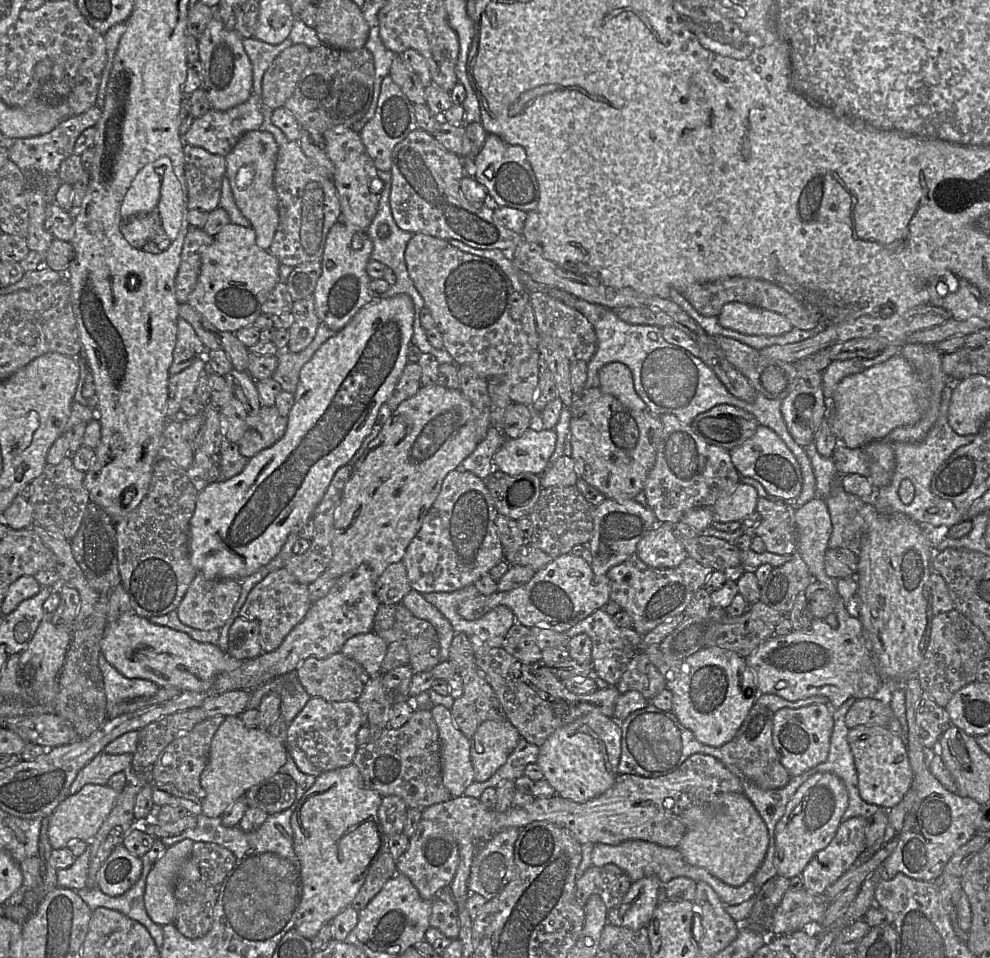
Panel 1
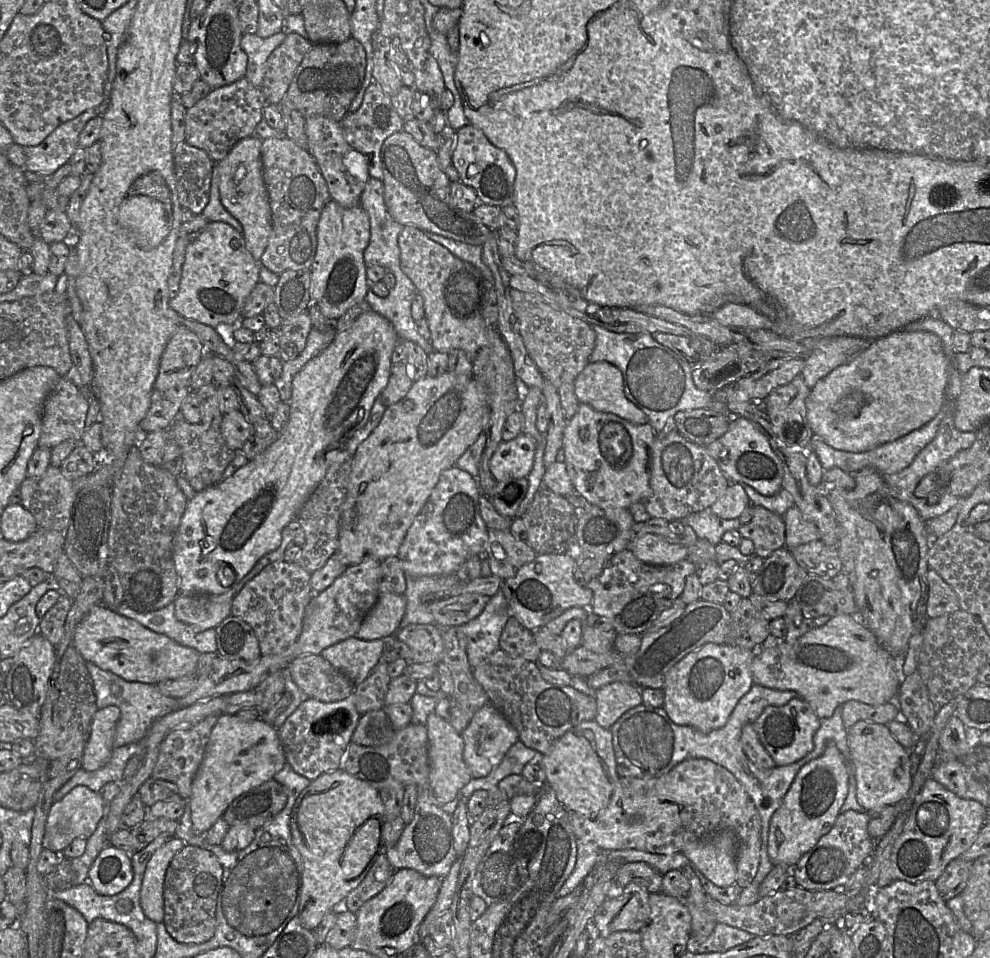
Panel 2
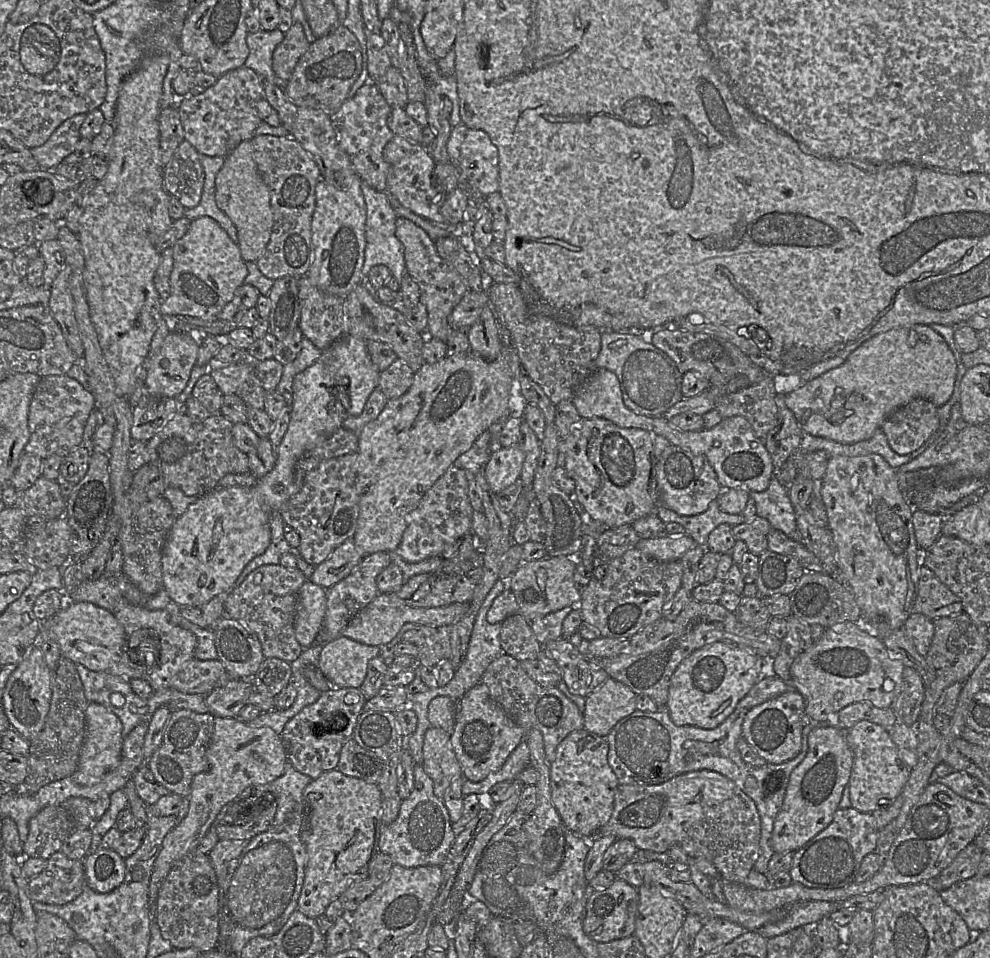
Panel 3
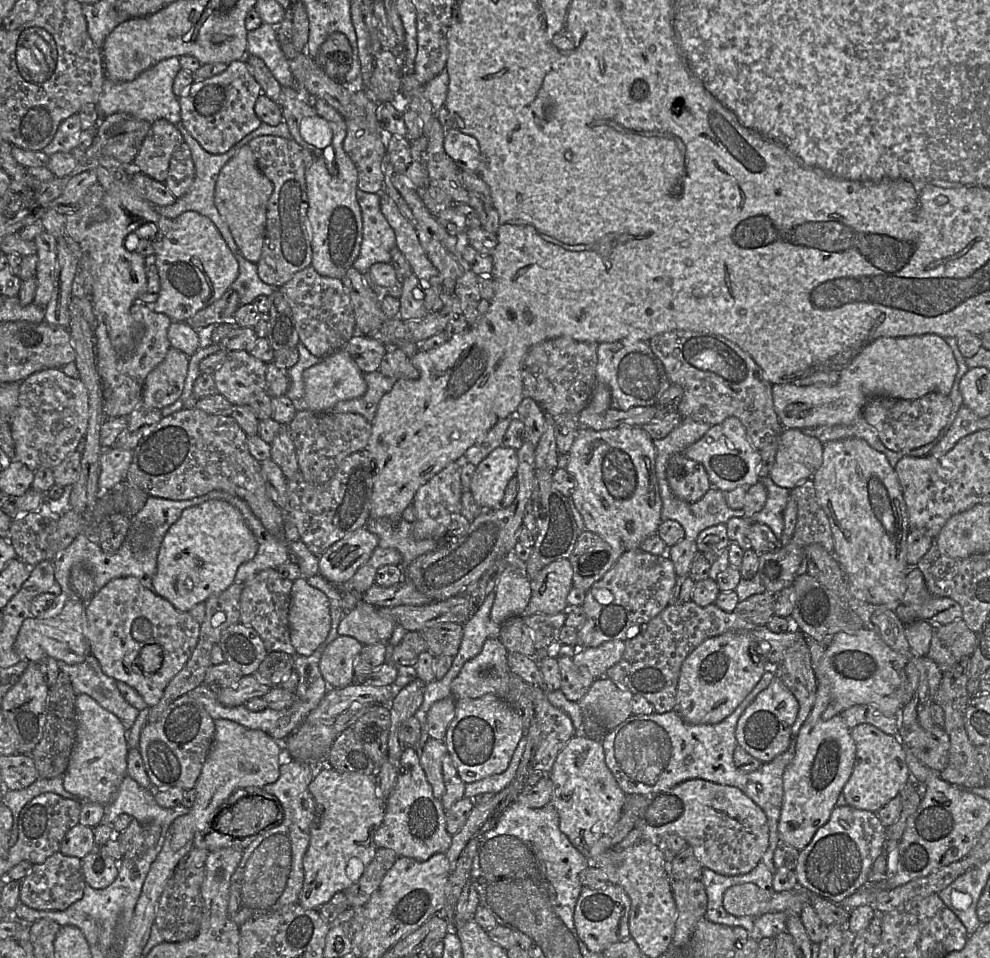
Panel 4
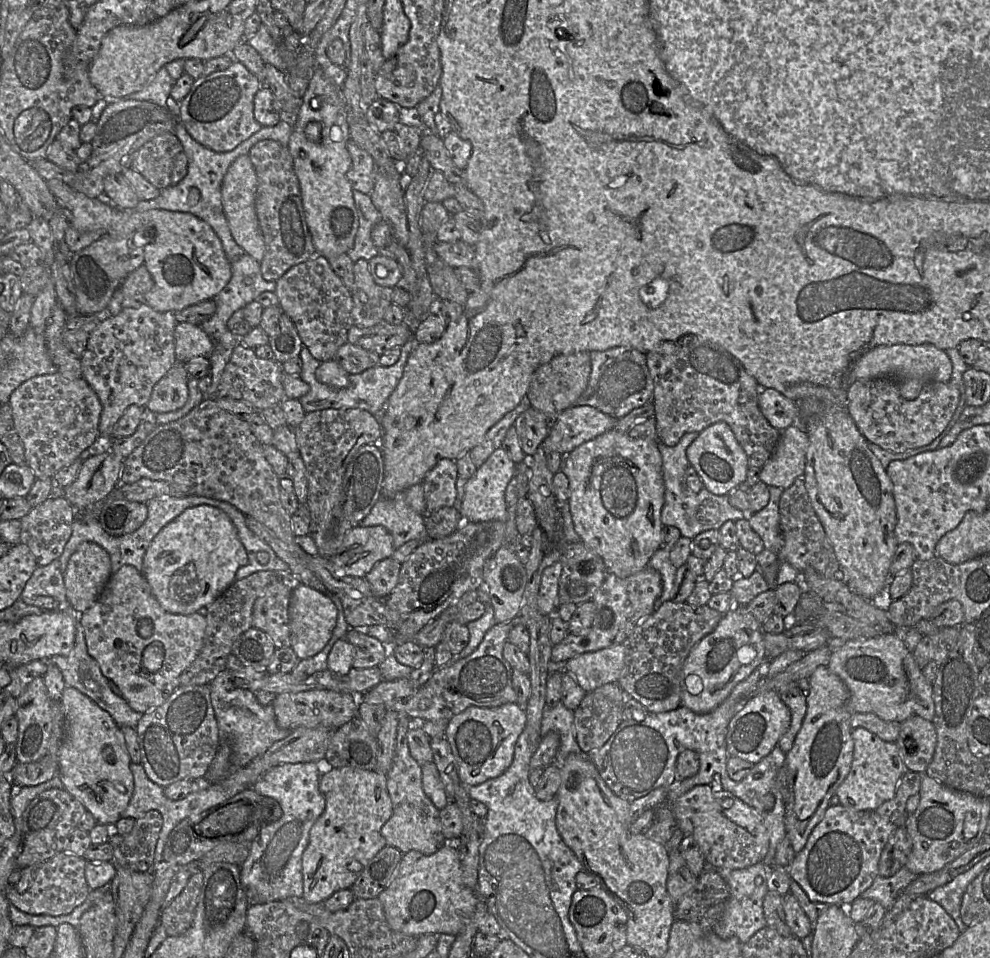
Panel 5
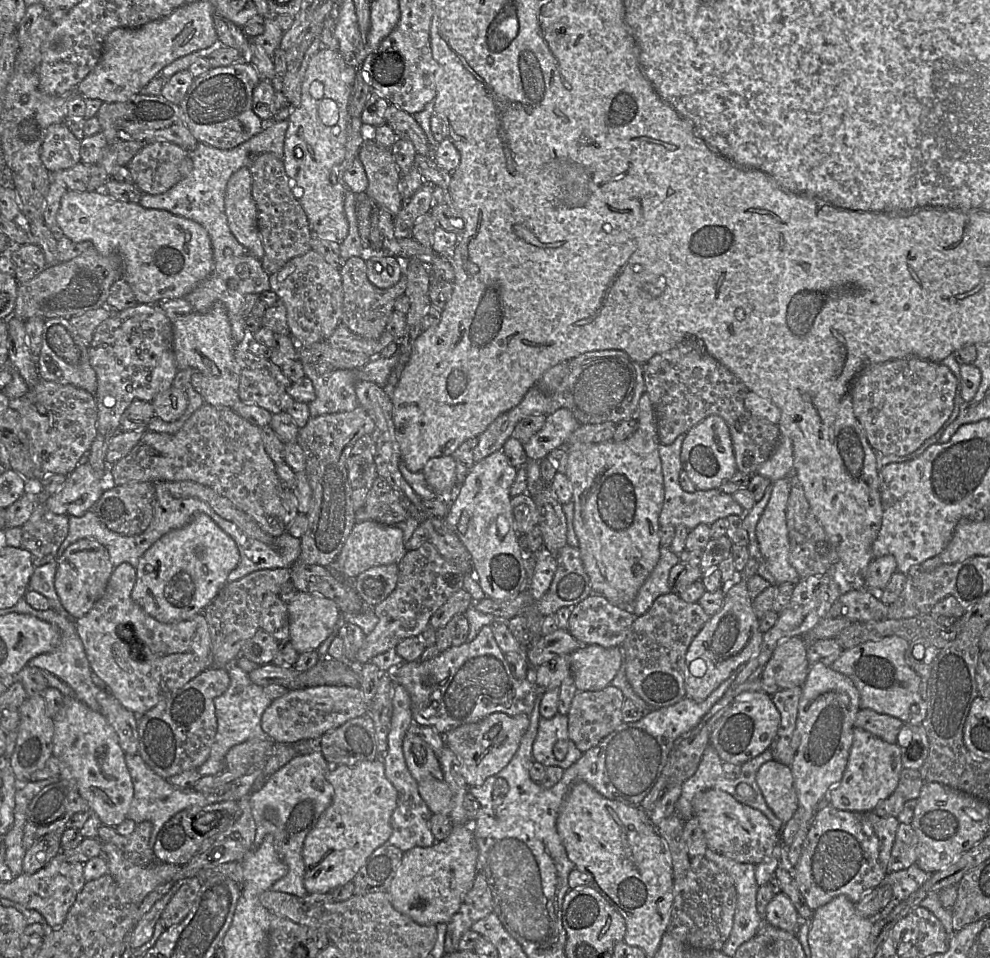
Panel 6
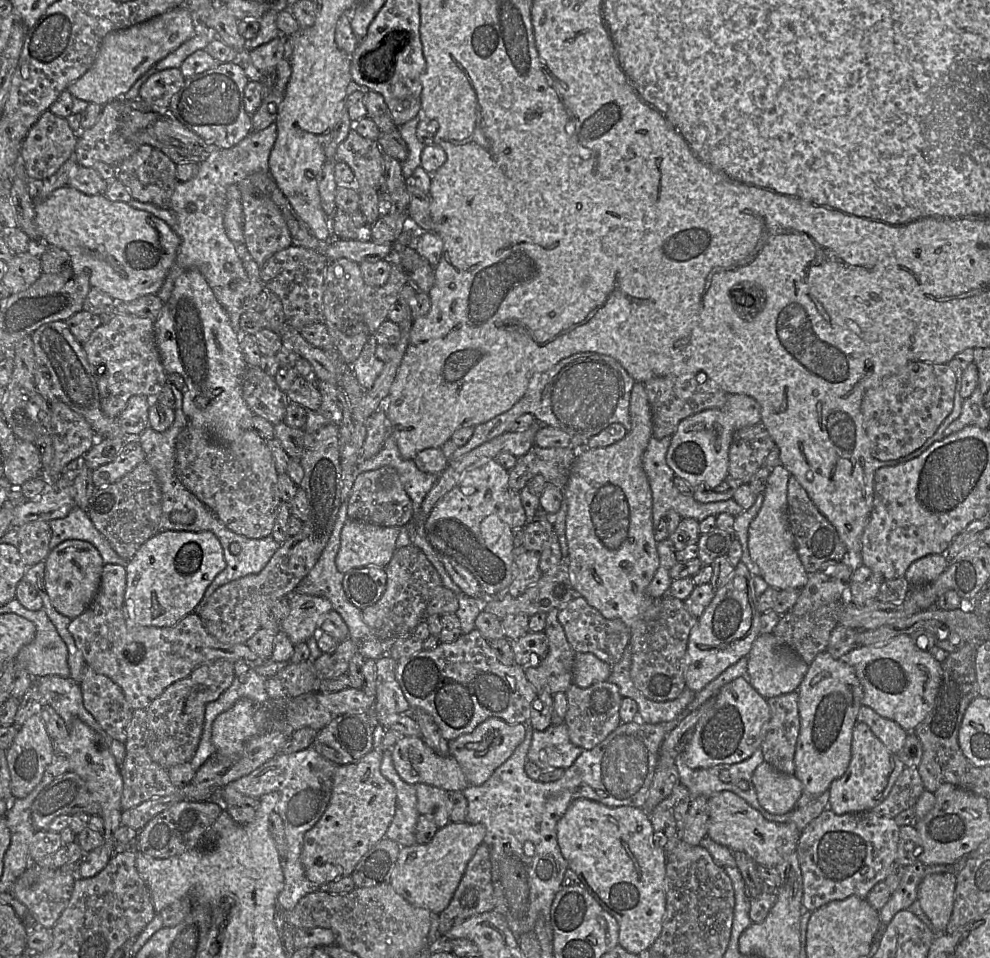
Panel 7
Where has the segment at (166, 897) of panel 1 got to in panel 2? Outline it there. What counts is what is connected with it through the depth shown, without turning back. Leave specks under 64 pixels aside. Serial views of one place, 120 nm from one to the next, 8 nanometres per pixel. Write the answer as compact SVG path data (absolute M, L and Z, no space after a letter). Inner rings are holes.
M172 836L159 848L147 864L140 891L140 904L147 918L155 923L164 919L164 881L169 864L175 854L187 845Z

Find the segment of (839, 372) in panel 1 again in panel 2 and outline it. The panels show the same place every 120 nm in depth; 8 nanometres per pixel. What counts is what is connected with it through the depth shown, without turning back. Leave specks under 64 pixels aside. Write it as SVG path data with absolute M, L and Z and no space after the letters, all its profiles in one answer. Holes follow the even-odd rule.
M852 336L818 339L813 351L804 359L800 376L812 389L832 370L853 361L871 345L872 341Z

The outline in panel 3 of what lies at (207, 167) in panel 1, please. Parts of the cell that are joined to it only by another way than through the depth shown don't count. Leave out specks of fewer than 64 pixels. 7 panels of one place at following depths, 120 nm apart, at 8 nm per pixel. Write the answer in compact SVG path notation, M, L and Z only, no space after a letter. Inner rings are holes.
M185 139L164 167L163 187L186 208L196 207L204 185L199 152Z

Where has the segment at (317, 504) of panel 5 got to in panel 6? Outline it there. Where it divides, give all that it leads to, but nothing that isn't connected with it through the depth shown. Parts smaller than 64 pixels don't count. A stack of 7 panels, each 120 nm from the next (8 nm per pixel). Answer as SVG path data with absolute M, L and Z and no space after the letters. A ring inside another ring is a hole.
M360 405L350 412L310 417L307 424L299 428L297 443L305 457L304 472L312 490L312 497L306 514L307 528L300 538L301 553L298 562L322 567L334 564L356 523L347 459L354 443L364 435L371 435L373 430L374 421Z

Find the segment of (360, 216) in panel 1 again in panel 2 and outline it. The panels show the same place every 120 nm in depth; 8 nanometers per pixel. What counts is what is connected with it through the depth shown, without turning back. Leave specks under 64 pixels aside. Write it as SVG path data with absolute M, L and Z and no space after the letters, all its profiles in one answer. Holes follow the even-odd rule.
M314 115L305 118L308 151L323 175L331 198L345 208L361 205L362 192L370 179L364 156L352 148L344 138L340 124L330 118Z

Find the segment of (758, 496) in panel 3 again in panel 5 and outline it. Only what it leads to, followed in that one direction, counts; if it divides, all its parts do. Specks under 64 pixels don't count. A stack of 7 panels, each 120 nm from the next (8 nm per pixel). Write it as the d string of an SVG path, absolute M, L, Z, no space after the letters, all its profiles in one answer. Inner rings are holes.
M770 486L767 505L760 511L749 516L745 514L744 517L744 519L748 519L751 528L762 539L765 549L775 554L778 554L784 545L779 515L779 500L782 492L783 489Z

